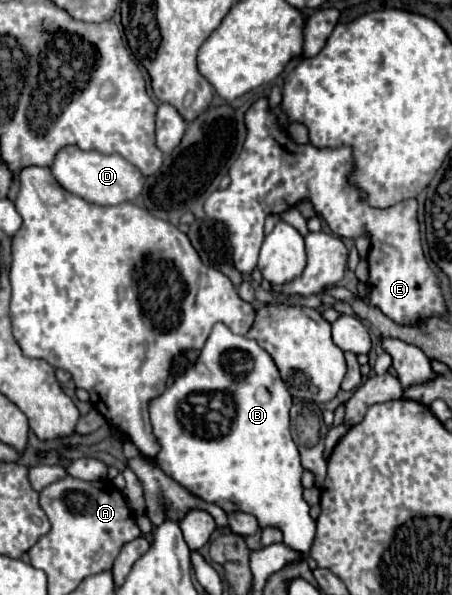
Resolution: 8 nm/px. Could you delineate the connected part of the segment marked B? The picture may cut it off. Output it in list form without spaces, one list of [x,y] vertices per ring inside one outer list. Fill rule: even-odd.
[[[217,323],[201,349],[197,363],[159,397],[149,401],[149,417],[153,435],[159,443],[155,461],[165,475],[187,487],[203,501],[223,507],[227,513],[253,513],[261,529],[279,529],[283,533],[283,543],[297,551],[314,570],[317,563],[311,557],[311,547],[315,541],[315,521],[309,517],[309,503],[301,495],[303,465],[291,437],[291,405],[293,397],[287,391],[271,355],[267,355],[267,351],[255,339],[235,335],[229,331],[229,327]]]

